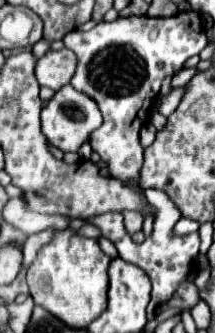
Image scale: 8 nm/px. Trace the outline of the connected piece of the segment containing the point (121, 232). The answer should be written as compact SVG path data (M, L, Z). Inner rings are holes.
M143 190L149 204L153 204L157 208L155 214L155 224L153 224L153 234L151 238L147 238L143 244L135 244L131 242L131 236L125 234L125 226L121 224L121 214L99 214L93 218L87 218L87 224L93 224L101 230L101 234L111 240L119 252L119 258L123 258L125 262L131 262L139 268L145 270L145 274L151 278L153 290L151 290L151 300L165 300L165 294L161 298L157 298L157 290L167 290L169 298L171 294L177 290L179 282L185 282L185 276L191 272L193 268L193 258L199 252L199 232L187 234L187 236L175 236L173 234L173 224L175 224L175 204L169 200L169 196L161 190Z

